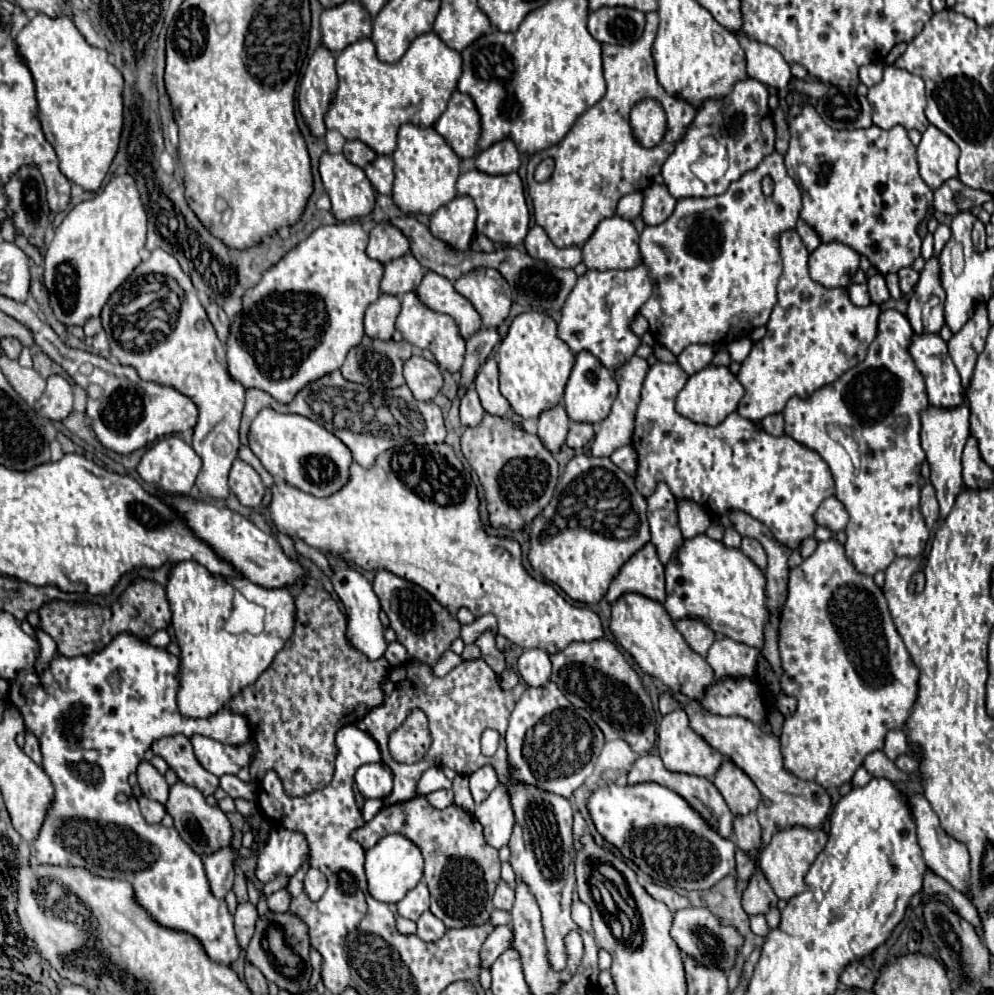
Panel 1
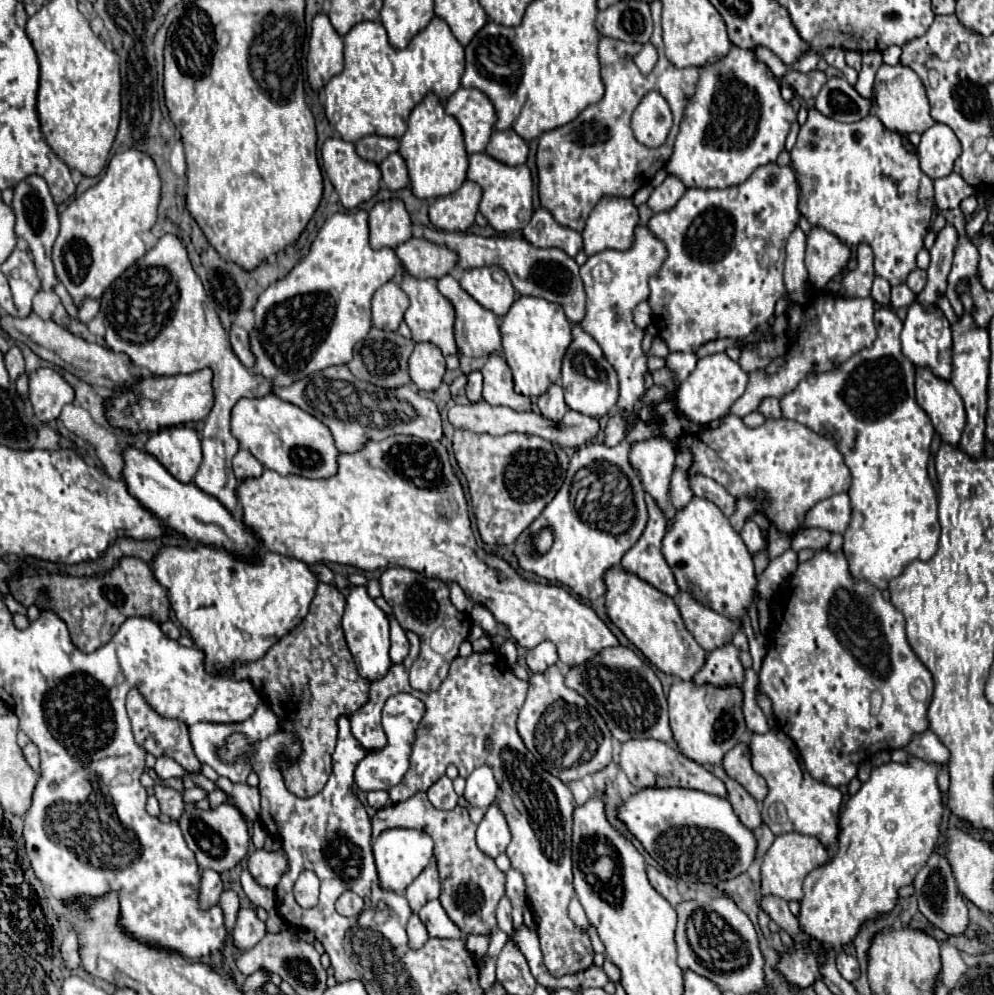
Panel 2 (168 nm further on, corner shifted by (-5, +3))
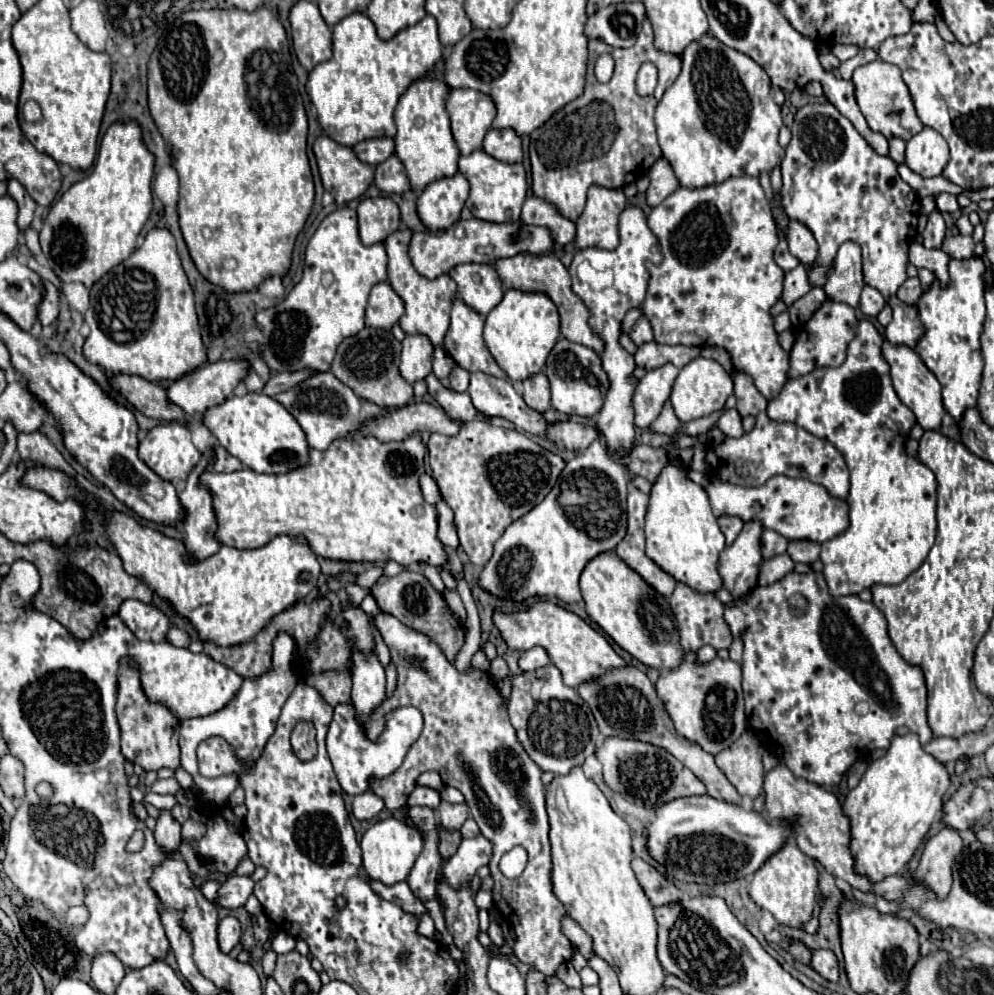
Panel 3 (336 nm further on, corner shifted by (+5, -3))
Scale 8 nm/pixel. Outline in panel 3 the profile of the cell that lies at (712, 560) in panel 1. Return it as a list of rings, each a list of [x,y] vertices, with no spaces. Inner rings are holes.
[[[669,459],[651,487],[645,513],[645,537],[649,559],[677,581],[701,593],[715,593],[723,587],[717,573],[717,559],[725,547],[725,537],[711,511],[707,491],[687,477],[687,469],[679,461]]]

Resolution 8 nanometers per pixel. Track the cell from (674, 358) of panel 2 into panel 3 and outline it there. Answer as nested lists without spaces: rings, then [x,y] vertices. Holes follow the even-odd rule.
[[[667,363],[659,369],[649,371],[637,383],[633,399],[631,399],[637,427],[647,427],[657,419],[663,403],[669,399],[671,385],[673,385],[677,375],[679,375],[679,369],[671,363]]]

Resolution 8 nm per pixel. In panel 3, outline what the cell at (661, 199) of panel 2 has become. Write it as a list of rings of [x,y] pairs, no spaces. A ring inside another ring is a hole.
[[[647,19],[637,43],[629,49],[615,49],[597,39],[589,41],[589,65],[583,95],[561,107],[547,123],[531,133],[529,153],[533,193],[541,199],[551,201],[565,217],[575,221],[585,207],[585,195],[591,185],[619,189],[627,183],[637,181],[637,177],[649,171],[647,175],[651,183],[647,189],[647,203],[651,207],[657,207],[663,199],[667,199],[679,187],[679,181],[669,161],[661,157],[653,113],[657,103],[661,101],[661,95],[667,87],[673,85],[679,71],[681,59],[677,55],[655,49],[653,27]],[[603,53],[609,53],[615,61],[615,71],[609,83],[599,83],[593,73],[595,61]],[[645,61],[655,63],[655,67],[659,69],[659,83],[651,97],[641,97],[635,91],[635,77]]]

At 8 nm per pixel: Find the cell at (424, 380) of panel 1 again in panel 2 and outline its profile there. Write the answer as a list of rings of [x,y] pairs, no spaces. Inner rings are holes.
[[[417,343],[409,357],[411,381],[421,391],[435,391],[443,383],[445,357],[431,343]]]

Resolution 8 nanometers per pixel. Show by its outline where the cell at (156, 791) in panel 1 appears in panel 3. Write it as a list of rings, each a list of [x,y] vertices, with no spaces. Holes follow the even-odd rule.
[[[163,811],[163,815],[157,819],[157,827],[153,831],[155,843],[165,853],[175,853],[181,845],[181,823],[171,817],[169,811]]]

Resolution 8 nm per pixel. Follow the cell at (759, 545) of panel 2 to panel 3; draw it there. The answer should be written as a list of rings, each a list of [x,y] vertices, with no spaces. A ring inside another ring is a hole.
[[[721,515],[717,519],[717,523],[719,523],[719,527],[721,527],[721,531],[723,531],[723,535],[725,535],[725,539],[727,539],[729,545],[735,541],[735,537],[739,535],[739,531],[743,529],[743,521],[737,519],[737,517],[731,517],[731,515]]]

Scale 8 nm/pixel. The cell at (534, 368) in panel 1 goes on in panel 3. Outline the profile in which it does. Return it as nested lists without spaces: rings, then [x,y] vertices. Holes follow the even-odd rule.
[[[507,289],[501,303],[487,313],[485,343],[497,365],[509,379],[527,379],[539,373],[553,345],[559,339],[559,313],[555,303],[545,293],[531,293],[521,289]]]

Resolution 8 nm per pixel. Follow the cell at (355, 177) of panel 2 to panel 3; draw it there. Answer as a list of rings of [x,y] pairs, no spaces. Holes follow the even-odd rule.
[[[323,135],[315,139],[313,153],[317,157],[323,187],[335,197],[339,207],[361,197],[371,185],[375,175],[373,165],[359,161],[351,147],[343,147]]]

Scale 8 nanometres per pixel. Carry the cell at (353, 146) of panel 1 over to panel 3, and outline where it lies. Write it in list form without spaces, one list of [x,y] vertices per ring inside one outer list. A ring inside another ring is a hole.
[[[381,137],[381,139],[367,139],[361,141],[353,147],[357,157],[369,165],[379,165],[383,163],[389,155],[395,151],[395,141],[391,137]]]

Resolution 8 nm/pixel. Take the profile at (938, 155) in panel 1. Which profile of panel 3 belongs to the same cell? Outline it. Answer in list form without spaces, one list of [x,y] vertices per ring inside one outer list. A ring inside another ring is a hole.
[[[923,127],[921,133],[913,135],[907,141],[905,163],[911,171],[921,177],[941,175],[945,165],[949,163],[949,147],[947,141],[931,127]]]

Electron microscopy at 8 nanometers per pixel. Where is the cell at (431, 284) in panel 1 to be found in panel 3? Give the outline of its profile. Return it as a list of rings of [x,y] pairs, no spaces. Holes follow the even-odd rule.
[[[455,299],[453,303],[451,325],[445,335],[443,347],[455,359],[455,363],[469,373],[481,371],[485,375],[507,379],[483,341],[483,321],[459,299]]]

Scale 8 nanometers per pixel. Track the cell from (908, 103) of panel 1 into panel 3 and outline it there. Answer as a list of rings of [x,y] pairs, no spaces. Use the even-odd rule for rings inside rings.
[[[881,59],[873,61],[873,63],[867,63],[867,65],[861,65],[853,71],[853,77],[851,77],[851,83],[855,87],[855,99],[857,99],[857,105],[861,107],[861,113],[865,115],[871,131],[875,133],[881,133],[885,135],[887,139],[891,137],[901,137],[905,141],[909,141],[913,135],[917,135],[921,129],[923,129],[923,123],[919,121],[915,109],[911,109],[911,95],[909,95],[909,89],[901,77],[901,71],[897,65],[891,65],[891,63],[885,63]]]

